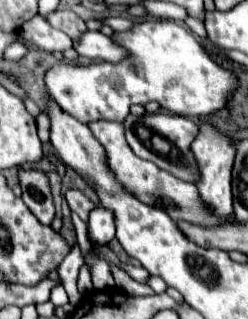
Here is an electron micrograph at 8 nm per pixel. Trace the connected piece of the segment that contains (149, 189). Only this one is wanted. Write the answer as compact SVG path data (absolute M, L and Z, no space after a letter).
M95 121L89 125L89 129L97 137L97 141L105 147L109 165L111 165L115 177L119 177L119 181L123 181L123 185L127 185L127 189L131 189L131 193L135 193L143 203L167 209L171 213L171 217L175 217L175 221L191 221L197 225L227 223L227 221L215 221L215 217L207 217L207 213L199 213L199 201L195 201L195 197L199 197L199 195L195 193L193 183L179 181L175 175L171 175L165 169L159 169L155 163L135 157L135 153L131 153L131 147L125 141L125 127L121 123Z

